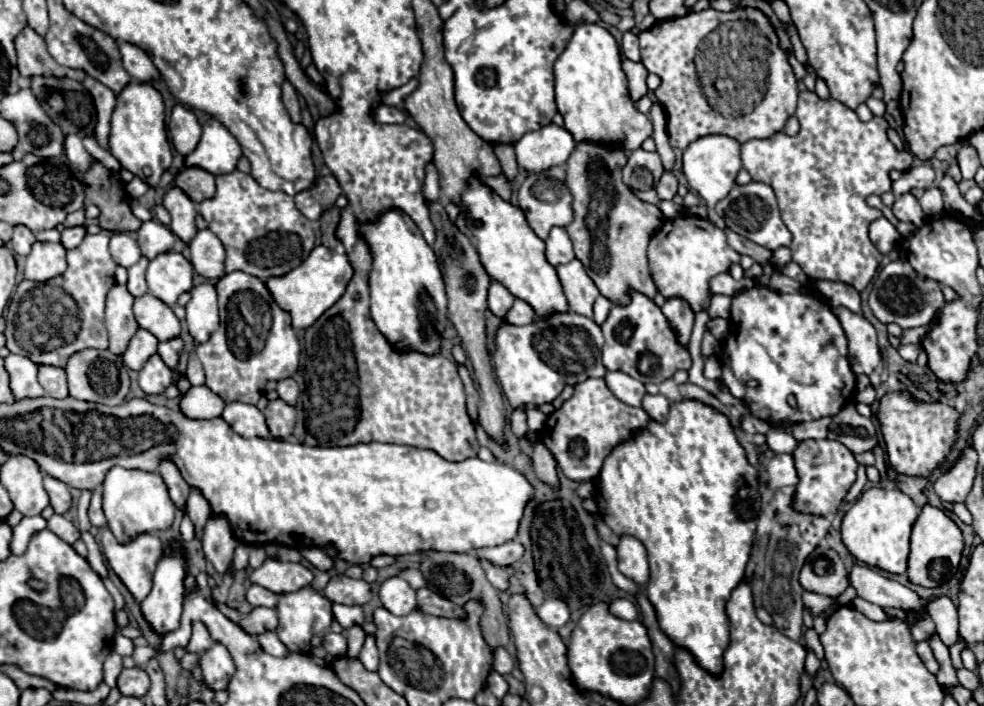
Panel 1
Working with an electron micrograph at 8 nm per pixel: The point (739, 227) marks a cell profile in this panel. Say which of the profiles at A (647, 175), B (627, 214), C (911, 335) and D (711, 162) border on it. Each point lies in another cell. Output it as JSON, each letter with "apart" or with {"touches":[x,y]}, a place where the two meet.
{"A":"apart","B":"apart","C":"apart","D":{"touches":[725,197]}}

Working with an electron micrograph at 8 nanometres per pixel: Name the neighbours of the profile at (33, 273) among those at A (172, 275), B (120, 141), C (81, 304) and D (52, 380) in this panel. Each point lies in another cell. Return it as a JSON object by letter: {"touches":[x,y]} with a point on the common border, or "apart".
{"A":"apart","B":"apart","C":{"touches":[50,278]},"D":"apart"}

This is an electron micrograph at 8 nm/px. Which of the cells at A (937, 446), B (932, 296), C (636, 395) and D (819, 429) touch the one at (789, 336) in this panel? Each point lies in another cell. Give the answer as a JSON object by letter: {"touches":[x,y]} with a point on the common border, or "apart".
{"A":"apart","B":"apart","C":"apart","D":{"touches":[812,420]}}

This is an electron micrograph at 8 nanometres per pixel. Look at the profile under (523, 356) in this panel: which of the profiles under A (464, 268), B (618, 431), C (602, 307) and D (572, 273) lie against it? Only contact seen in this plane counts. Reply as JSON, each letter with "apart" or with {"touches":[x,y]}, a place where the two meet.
{"A":{"touches":[494,375]},"B":{"touches":[587,379]},"C":{"touches":[595,321]},"D":{"touches":[580,314]}}

